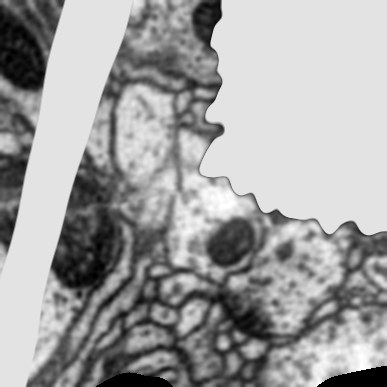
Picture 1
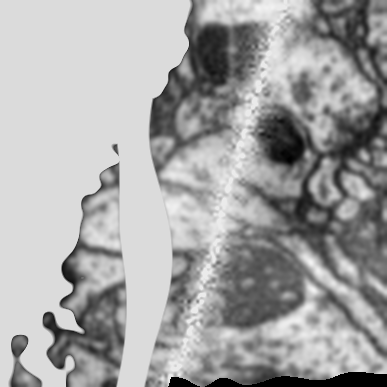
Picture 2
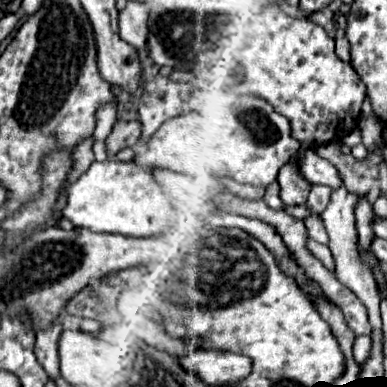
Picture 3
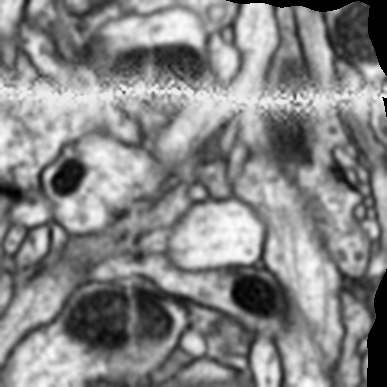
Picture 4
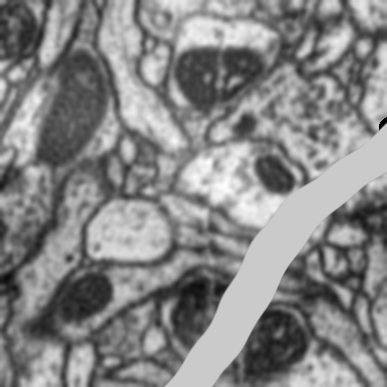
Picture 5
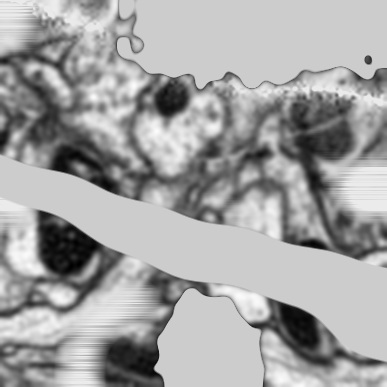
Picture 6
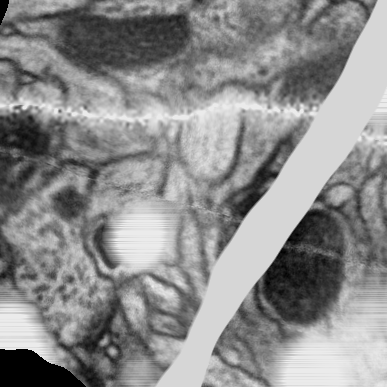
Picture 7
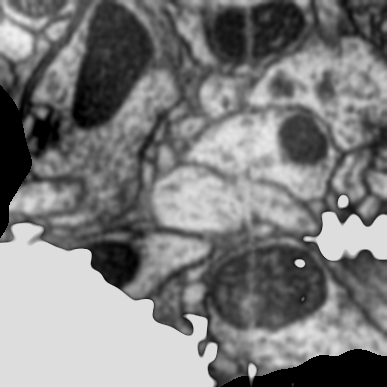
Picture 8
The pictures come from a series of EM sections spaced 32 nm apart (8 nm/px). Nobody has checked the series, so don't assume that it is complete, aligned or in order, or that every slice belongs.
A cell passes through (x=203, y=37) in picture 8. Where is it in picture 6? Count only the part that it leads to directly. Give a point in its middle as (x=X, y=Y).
(x=58, y=294)

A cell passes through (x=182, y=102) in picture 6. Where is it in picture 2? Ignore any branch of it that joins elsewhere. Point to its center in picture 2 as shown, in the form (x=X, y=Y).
(x=266, y=147)

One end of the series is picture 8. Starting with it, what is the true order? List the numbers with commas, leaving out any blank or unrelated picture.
8, 2, 1, 3, 7, 5, 4, 6

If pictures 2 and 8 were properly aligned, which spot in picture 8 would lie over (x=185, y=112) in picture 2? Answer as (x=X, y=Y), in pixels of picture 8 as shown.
(x=207, y=93)

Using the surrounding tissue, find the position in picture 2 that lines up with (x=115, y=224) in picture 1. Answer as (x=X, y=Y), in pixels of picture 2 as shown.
(x=239, y=241)

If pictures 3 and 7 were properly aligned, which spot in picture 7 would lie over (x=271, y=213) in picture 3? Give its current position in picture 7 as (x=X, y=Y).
(x=193, y=283)

